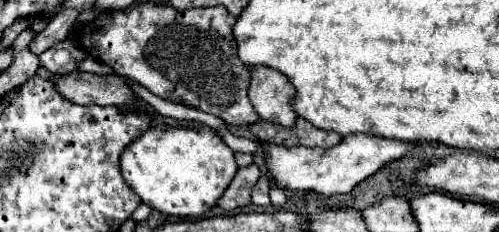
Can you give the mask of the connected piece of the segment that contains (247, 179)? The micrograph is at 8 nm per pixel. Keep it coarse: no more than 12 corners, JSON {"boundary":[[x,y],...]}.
{"boundary":[[256,163],[240,167],[216,205],[224,211],[250,205],[260,177]]}

